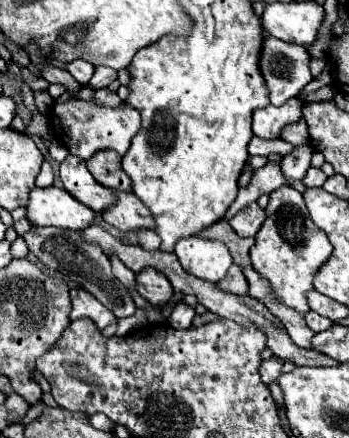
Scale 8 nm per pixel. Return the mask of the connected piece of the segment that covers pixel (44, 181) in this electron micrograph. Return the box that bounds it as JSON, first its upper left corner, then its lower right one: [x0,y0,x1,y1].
[35,160,54,188]

